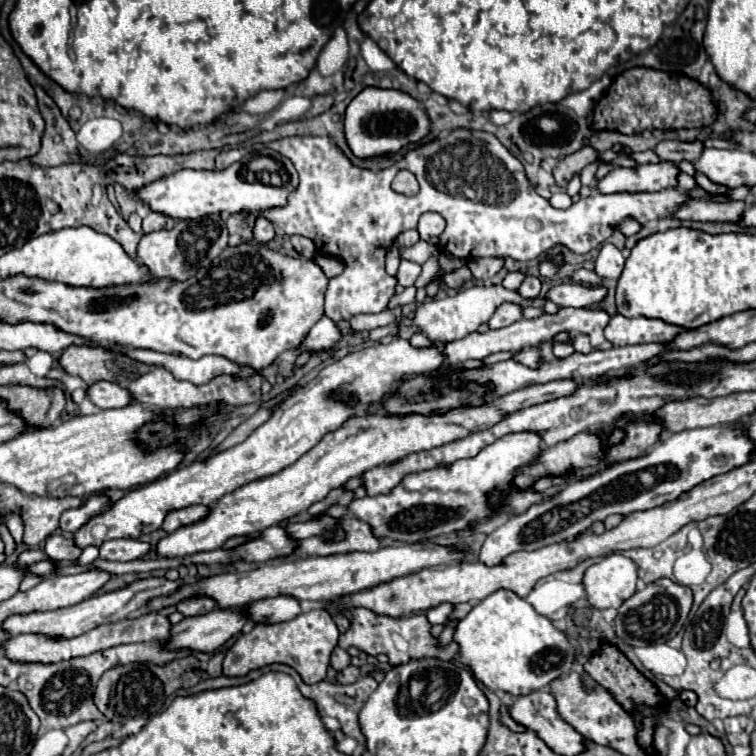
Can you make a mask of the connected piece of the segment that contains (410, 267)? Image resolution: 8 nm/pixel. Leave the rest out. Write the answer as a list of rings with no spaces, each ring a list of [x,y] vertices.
[[[400,260],[400,268],[396,274],[396,280],[400,286],[414,286],[416,278],[420,276],[422,266],[416,262],[408,262],[408,260]]]

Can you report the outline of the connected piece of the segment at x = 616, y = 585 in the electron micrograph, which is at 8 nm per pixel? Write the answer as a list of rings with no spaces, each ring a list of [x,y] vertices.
[[[610,554],[586,570],[584,588],[594,608],[620,608],[638,590],[638,568],[630,558]]]

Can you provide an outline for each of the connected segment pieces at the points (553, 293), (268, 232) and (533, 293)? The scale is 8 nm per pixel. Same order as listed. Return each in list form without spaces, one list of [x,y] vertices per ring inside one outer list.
[[[558,284],[548,294],[548,300],[556,302],[558,306],[572,306],[572,308],[590,308],[598,306],[606,298],[606,286],[586,286],[586,284]]]
[[[258,218],[254,224],[254,238],[258,238],[260,242],[274,240],[274,224],[270,224],[270,220],[266,218]]]
[[[526,276],[526,280],[524,280],[522,286],[518,288],[518,294],[520,294],[522,298],[536,298],[536,296],[540,296],[540,288],[542,288],[542,284],[540,284],[538,278]]]

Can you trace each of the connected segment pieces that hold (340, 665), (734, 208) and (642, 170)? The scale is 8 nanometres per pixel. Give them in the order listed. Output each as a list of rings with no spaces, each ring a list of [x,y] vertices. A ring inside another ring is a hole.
[[[336,648],[334,652],[332,652],[332,660],[330,660],[330,666],[336,670],[336,672],[340,672],[340,670],[344,670],[346,666],[350,666],[350,656],[348,656],[348,652],[344,650],[344,648]]]
[[[690,200],[682,204],[672,216],[680,220],[696,220],[696,222],[736,222],[744,210],[744,202],[704,202],[704,200]]]
[[[660,160],[658,164],[638,164],[636,168],[612,168],[612,172],[596,184],[596,188],[602,194],[614,194],[614,192],[658,192],[666,188],[678,186],[678,174],[680,168],[676,162]]]

